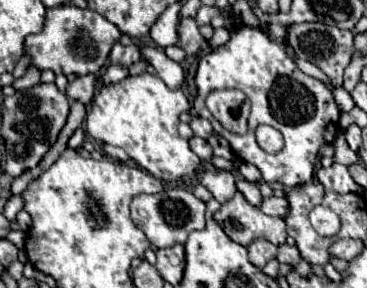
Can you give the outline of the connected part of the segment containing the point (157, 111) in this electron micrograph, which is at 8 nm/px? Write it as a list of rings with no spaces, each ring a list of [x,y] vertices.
[[[145,72],[99,88],[85,120],[85,132],[103,144],[123,148],[129,158],[149,174],[171,182],[193,174],[201,162],[191,152],[189,142],[177,132],[179,114],[185,110],[189,110],[189,102],[181,90],[171,90],[161,78]]]

